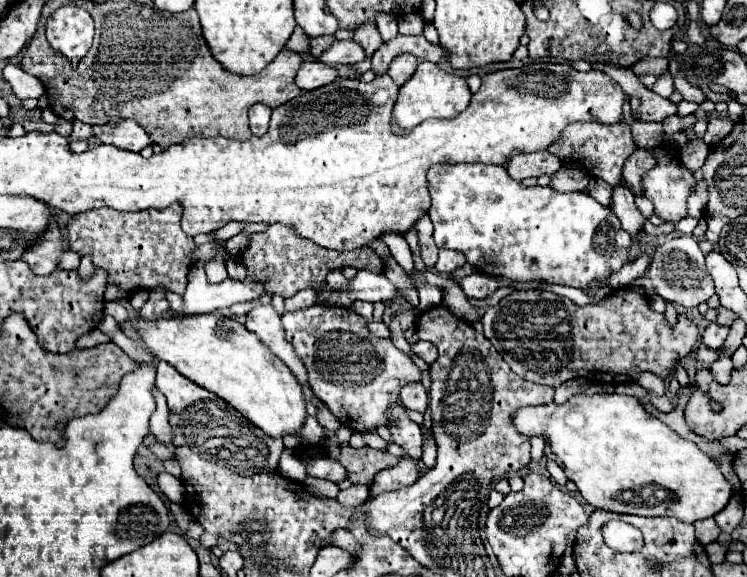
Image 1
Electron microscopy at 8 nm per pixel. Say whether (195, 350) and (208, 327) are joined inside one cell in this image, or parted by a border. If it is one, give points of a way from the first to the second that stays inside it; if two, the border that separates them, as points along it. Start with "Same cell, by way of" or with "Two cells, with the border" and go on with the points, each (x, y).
Same cell, by way of (198, 339)

